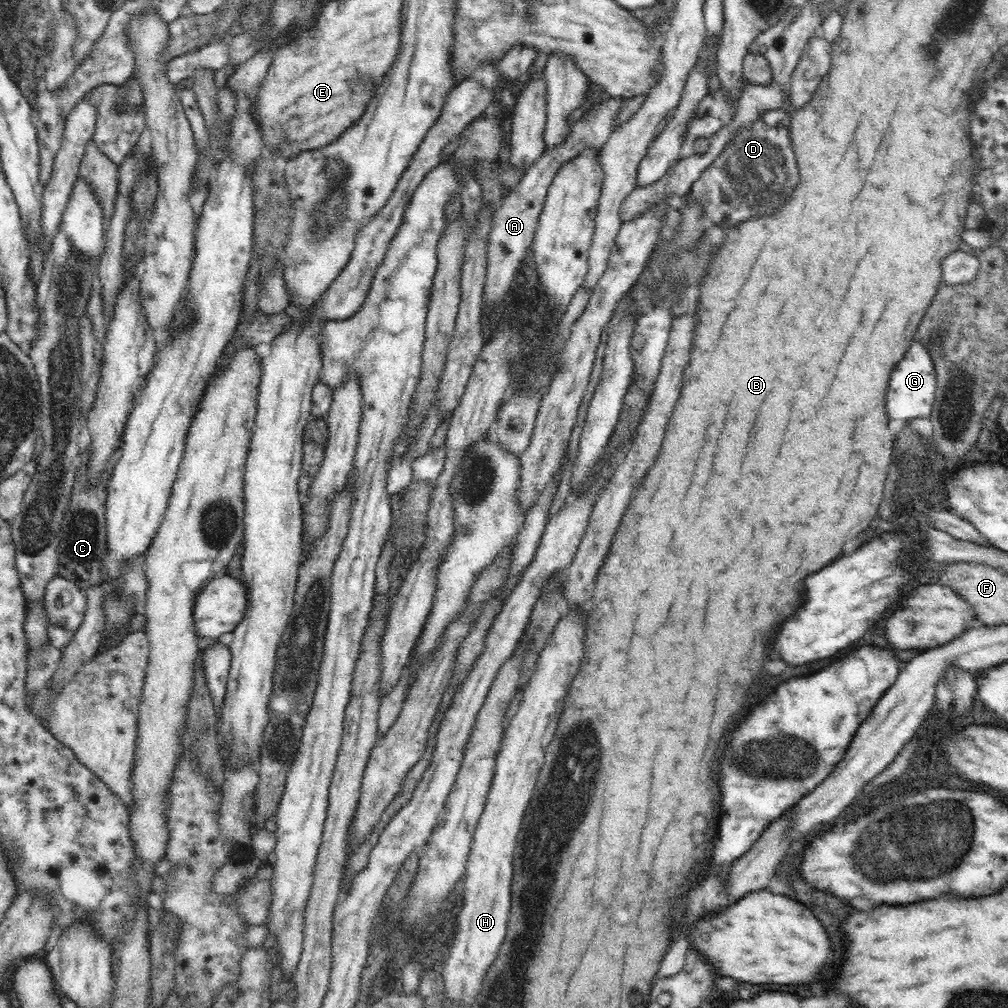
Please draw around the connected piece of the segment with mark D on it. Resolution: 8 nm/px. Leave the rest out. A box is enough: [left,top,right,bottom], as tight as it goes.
[686,108,798,229]

